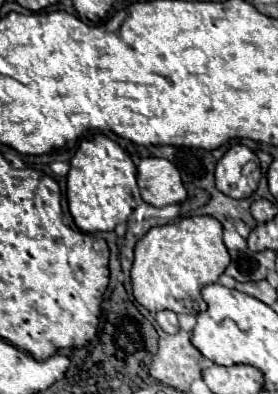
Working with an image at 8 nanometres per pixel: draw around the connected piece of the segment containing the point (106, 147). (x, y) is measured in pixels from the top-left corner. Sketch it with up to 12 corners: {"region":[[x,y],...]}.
{"region":[[101,132],[83,138],[67,202],[83,232],[127,222],[135,164]]}

